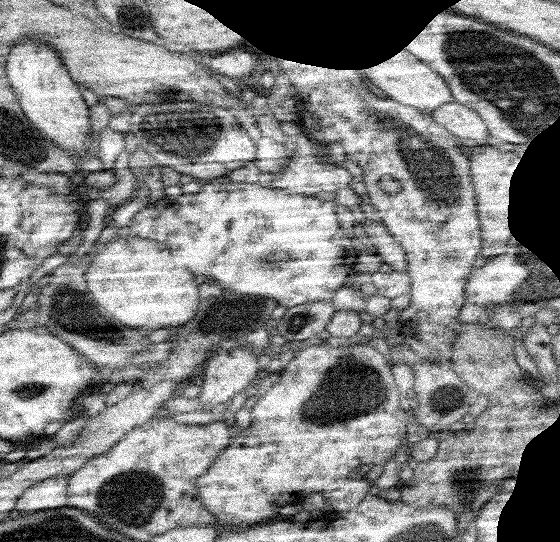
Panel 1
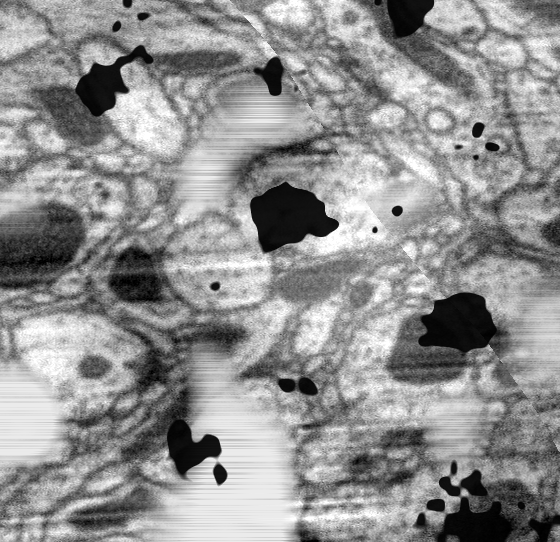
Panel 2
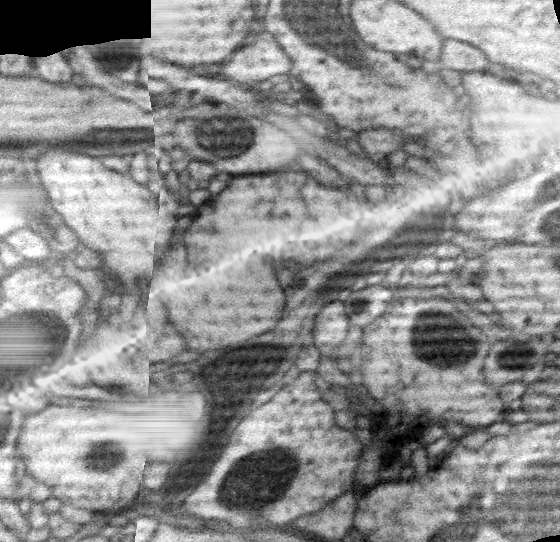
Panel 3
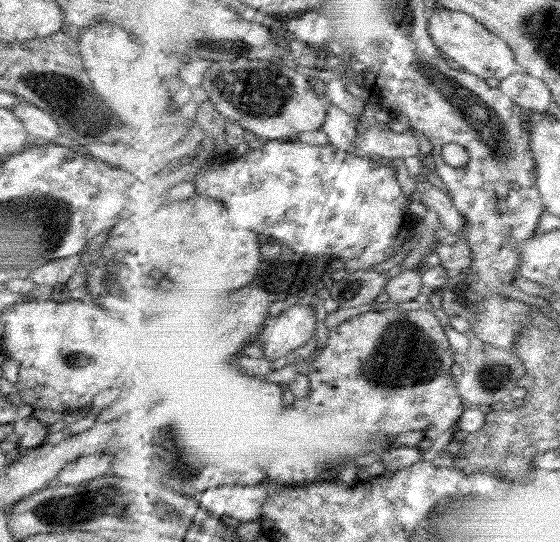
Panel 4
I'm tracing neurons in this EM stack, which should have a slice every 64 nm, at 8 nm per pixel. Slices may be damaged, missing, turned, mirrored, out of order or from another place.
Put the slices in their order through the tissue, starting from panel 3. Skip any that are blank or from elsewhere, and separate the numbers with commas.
3, 2, 4, 1

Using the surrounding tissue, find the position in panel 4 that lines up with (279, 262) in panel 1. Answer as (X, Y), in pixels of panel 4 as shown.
(339, 225)

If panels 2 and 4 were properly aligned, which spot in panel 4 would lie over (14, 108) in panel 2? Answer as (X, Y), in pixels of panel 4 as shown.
(17, 94)

